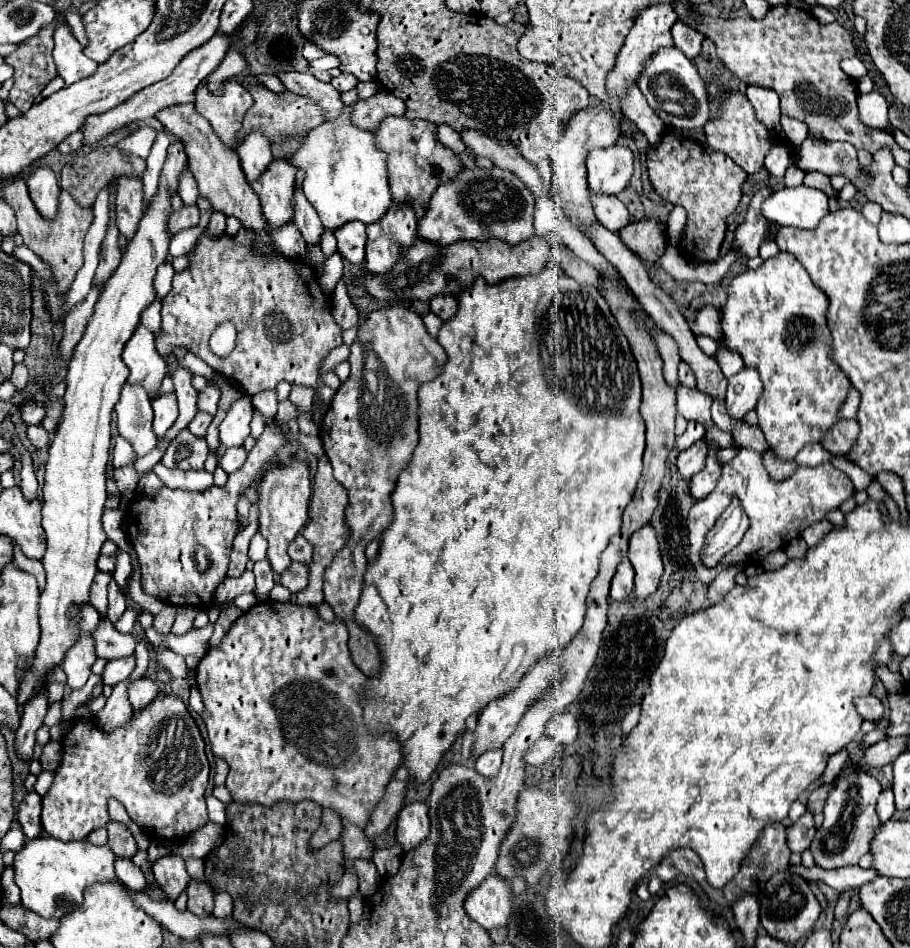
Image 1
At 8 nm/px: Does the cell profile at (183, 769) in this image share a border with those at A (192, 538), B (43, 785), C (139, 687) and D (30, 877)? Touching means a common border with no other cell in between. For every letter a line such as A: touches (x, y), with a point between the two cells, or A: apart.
A: apart
B: touches (51, 785)
C: touches (150, 702)
D: touches (63, 839)

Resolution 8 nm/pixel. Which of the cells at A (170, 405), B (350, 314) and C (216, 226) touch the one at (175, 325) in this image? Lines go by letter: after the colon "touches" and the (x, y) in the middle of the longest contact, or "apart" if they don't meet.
A: apart
B: touches (333, 315)
C: touches (213, 237)

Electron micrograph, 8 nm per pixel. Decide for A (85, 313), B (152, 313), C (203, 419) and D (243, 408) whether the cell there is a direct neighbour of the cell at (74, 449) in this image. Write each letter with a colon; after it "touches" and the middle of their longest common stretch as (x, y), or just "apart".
A: touches (86, 325)
B: touches (145, 309)
C: apart
D: apart

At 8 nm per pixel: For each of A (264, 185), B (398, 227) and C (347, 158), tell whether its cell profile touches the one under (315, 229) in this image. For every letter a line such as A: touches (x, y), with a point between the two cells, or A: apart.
A: touches (290, 200)
B: apart
C: touches (312, 203)

